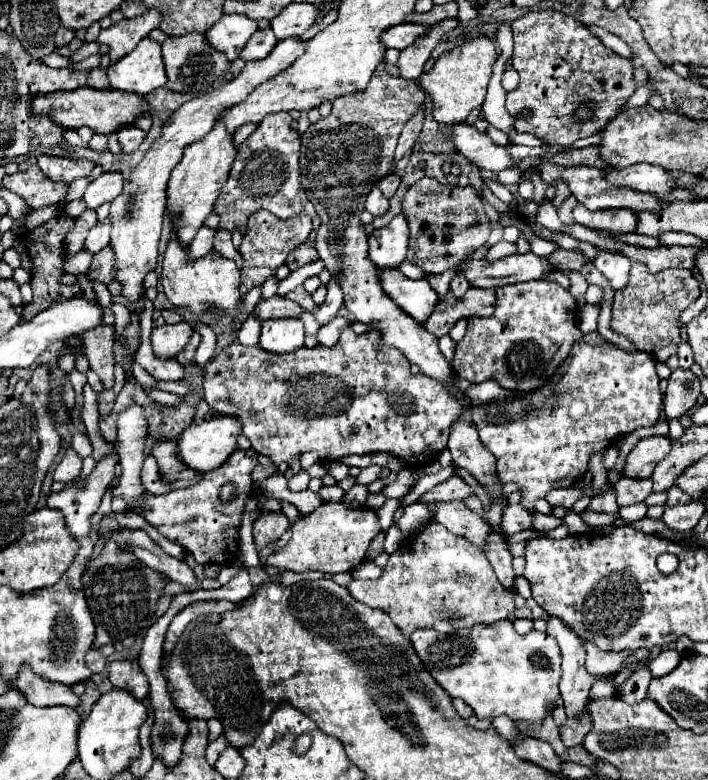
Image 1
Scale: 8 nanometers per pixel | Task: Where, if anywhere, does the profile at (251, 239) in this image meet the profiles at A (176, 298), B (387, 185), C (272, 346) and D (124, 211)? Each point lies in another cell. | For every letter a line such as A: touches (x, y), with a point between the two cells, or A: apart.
A: touches (239, 283)
B: apart
C: apart
D: apart

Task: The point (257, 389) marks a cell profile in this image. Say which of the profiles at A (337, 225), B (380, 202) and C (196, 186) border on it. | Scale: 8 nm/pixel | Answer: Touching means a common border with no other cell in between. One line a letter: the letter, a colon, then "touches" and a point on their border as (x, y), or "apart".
A: touches (452, 396)
B: apart
C: apart

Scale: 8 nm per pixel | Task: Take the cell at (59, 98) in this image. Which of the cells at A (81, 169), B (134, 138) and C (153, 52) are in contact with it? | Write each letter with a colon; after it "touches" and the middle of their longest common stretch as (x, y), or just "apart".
A: apart
B: touches (124, 125)
C: touches (126, 91)

